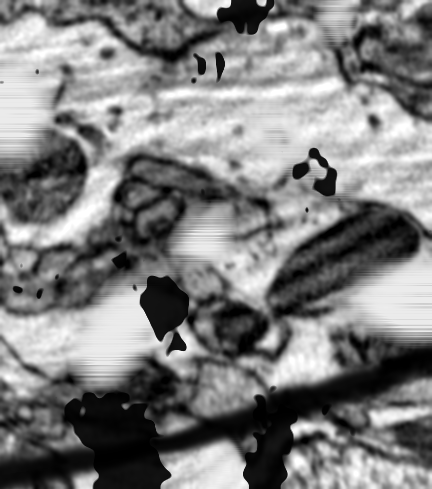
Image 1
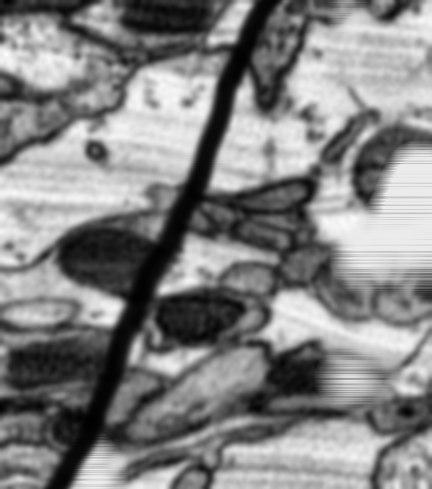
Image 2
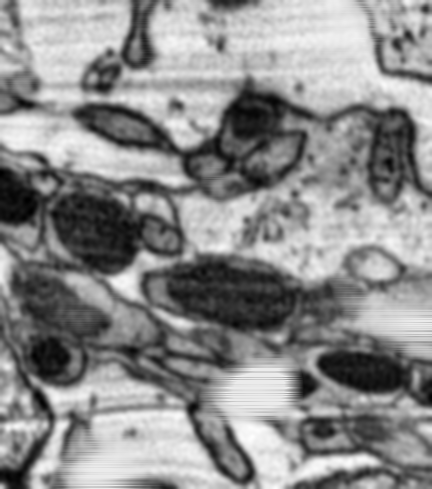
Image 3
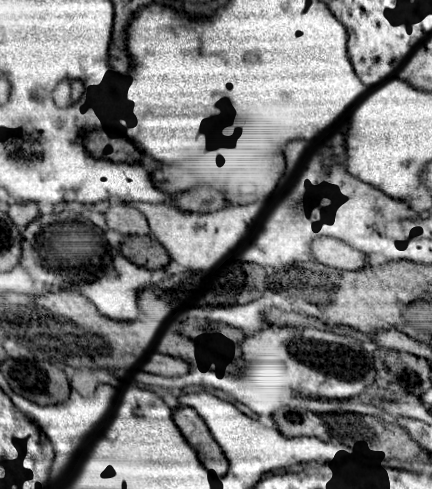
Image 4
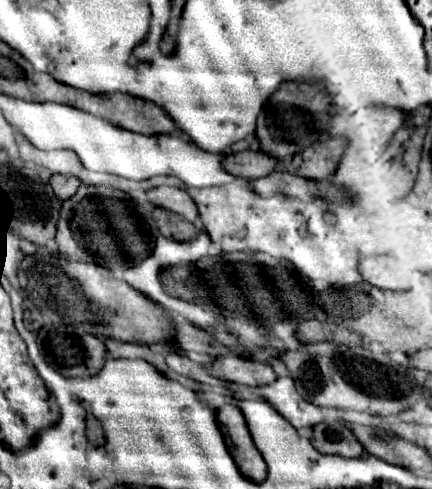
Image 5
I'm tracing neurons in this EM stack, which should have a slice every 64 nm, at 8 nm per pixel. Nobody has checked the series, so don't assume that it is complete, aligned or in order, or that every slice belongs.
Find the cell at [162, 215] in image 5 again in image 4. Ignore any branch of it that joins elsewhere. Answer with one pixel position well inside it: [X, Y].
[147, 252]

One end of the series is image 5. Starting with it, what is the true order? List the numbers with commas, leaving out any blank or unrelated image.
5, 3, 4, 2, 1

